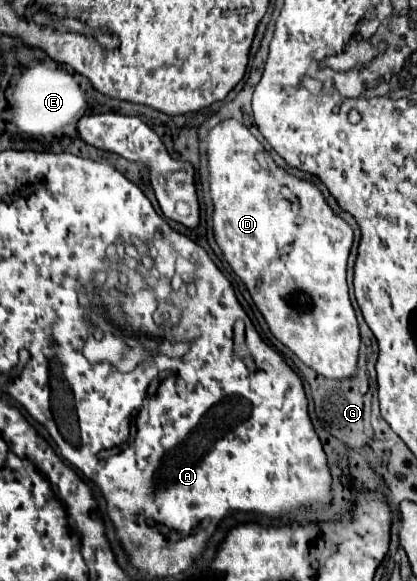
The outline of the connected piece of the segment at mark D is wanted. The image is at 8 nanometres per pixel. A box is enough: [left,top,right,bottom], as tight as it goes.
[207,119,361,381]

